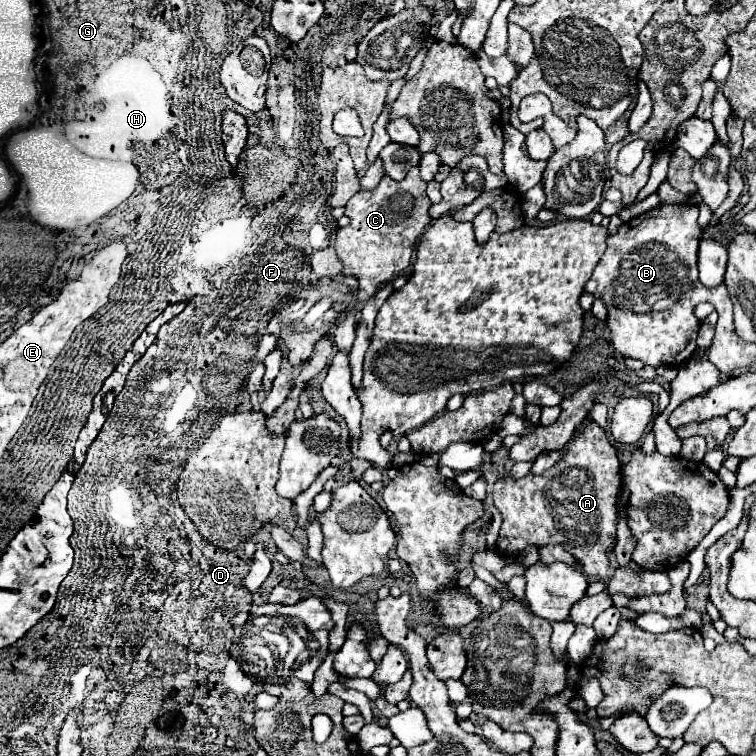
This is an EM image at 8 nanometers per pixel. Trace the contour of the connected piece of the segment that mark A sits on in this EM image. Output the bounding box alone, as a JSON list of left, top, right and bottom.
[493,422,621,580]

